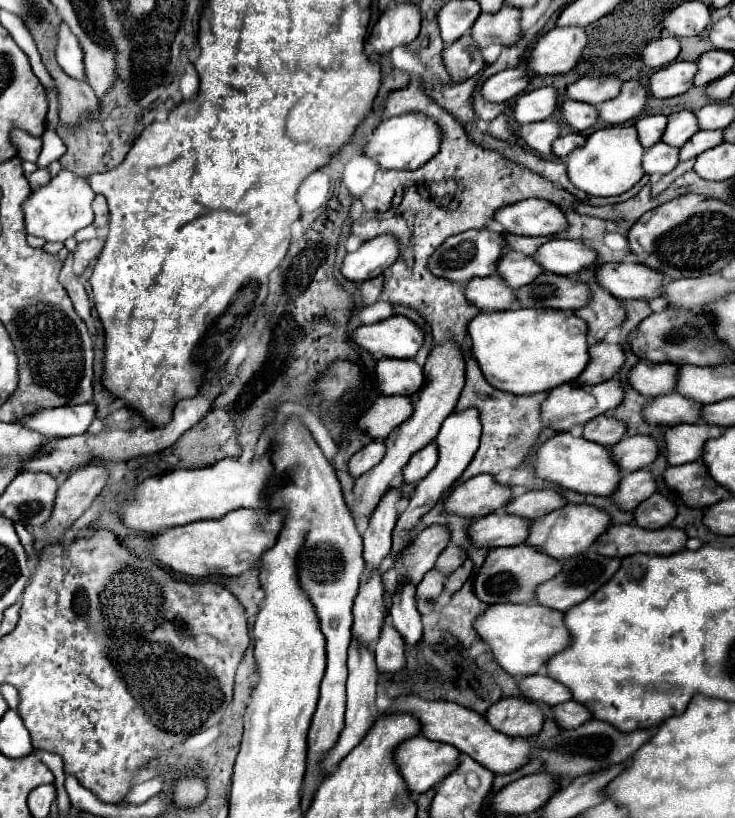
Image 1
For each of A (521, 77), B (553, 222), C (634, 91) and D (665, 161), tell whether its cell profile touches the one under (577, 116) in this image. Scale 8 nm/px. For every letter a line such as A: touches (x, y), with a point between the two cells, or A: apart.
A: apart
B: apart
C: touches (597, 112)
D: apart

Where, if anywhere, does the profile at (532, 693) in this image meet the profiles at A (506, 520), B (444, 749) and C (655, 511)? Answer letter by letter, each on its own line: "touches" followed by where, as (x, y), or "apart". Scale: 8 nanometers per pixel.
A: apart
B: apart
C: apart

